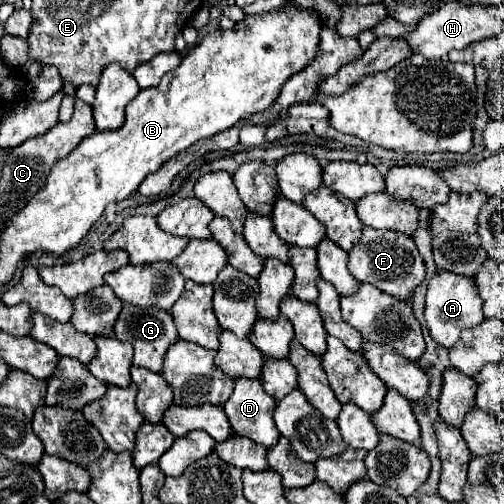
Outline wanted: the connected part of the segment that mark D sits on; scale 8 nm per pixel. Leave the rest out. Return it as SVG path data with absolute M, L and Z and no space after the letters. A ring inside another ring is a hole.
M235 379L235 391L223 405L233 431L243 437L251 437L251 441L267 449L279 439L273 409L275 399L265 393L257 379Z

